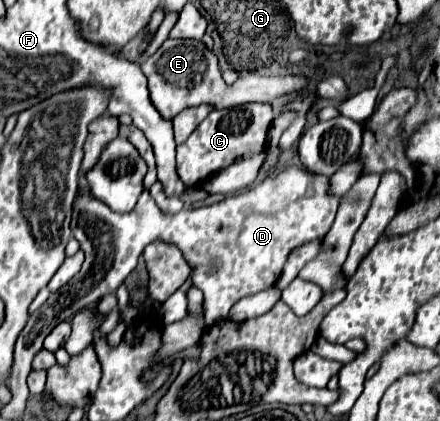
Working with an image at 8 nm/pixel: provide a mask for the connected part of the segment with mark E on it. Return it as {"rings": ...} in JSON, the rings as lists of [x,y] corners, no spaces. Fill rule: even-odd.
{"rings":[[[169,37],[149,59],[141,63],[141,69],[145,77],[149,79],[151,103],[165,119],[173,119],[179,111],[193,107],[193,105],[201,105],[201,103],[211,103],[217,109],[237,107],[243,103],[271,103],[273,99],[281,95],[299,93],[309,83],[305,75],[261,77],[253,73],[253,75],[239,79],[233,85],[227,85],[221,79],[217,57],[205,47],[203,41],[195,41],[195,39],[171,39]]]}

